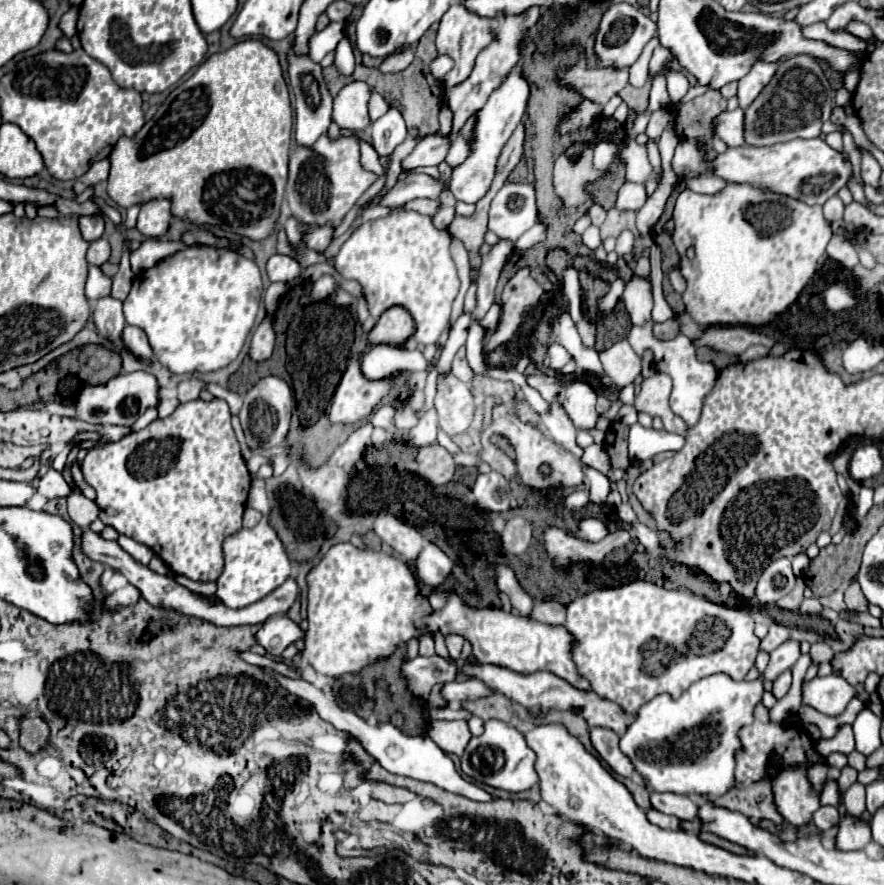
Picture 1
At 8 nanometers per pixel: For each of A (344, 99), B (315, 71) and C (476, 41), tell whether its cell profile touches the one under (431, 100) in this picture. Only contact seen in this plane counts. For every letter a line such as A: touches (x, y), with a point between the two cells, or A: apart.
A: touches (352, 82)
B: touches (326, 84)
C: touches (434, 40)

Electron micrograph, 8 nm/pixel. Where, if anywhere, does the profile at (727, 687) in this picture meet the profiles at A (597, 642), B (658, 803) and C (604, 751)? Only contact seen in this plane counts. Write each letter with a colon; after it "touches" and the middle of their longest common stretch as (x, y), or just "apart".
A: touches (689, 687)
B: touches (675, 792)
C: touches (625, 754)

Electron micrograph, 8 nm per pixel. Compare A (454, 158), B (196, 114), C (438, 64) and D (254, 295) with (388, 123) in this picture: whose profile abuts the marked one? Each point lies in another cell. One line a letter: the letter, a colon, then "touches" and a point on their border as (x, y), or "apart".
A: apart
B: apart
C: apart
D: apart

